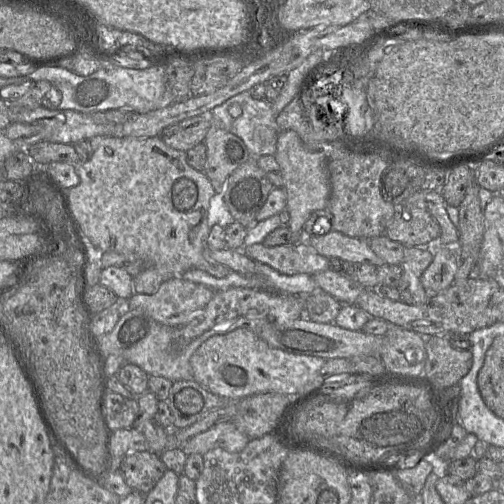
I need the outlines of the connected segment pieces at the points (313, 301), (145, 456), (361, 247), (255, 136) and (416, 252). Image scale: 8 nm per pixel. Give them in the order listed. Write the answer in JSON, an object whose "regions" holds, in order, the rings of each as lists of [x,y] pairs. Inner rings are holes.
{"regions":[[[[317,287],[311,293],[299,293],[307,310],[307,318],[317,323],[334,323],[342,304],[333,296]]],[[[136,451],[127,454],[117,463],[117,468],[133,492],[142,494],[149,493],[167,470],[159,453],[149,451]]],[[[331,230],[325,235],[306,236],[305,239],[320,255],[340,258],[354,264],[372,264],[376,267],[385,263],[370,248],[368,240],[349,237]]],[[[243,91],[214,107],[211,114],[221,120],[225,130],[242,139],[252,157],[275,156],[277,123],[272,104],[266,98],[254,99],[249,91]],[[232,104],[241,107],[241,113],[237,117],[229,114]]],[[[405,247],[401,262],[402,277],[397,290],[400,301],[408,305],[426,303],[430,295],[421,283],[421,276],[433,260],[433,247]]]]}

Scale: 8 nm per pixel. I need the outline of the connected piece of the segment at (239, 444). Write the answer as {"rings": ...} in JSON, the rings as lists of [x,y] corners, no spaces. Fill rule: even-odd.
{"rings":[[[228,421],[195,435],[182,444],[181,449],[187,456],[194,453],[204,455],[215,448],[238,453],[246,447],[249,441],[250,439],[239,431],[232,421]]]}

